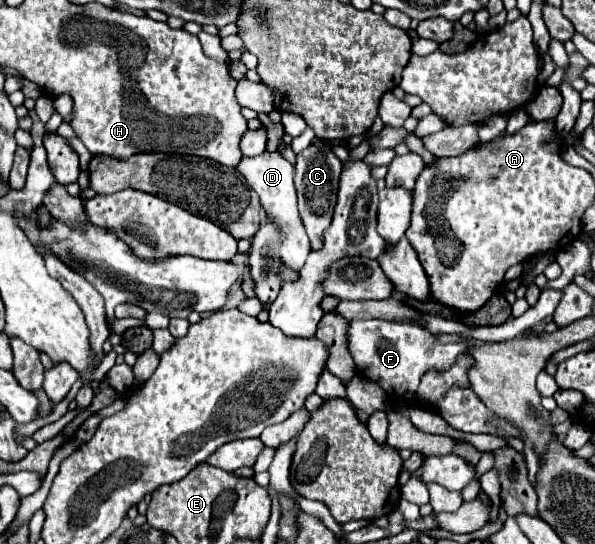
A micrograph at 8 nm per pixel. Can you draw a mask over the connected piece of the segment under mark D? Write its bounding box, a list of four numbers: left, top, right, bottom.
[236,151,310,271]

